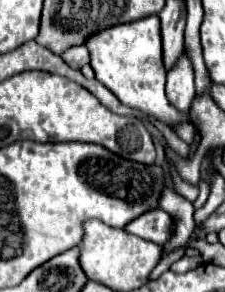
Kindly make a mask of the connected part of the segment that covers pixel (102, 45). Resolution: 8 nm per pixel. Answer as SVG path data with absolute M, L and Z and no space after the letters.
M146 16L128 24L116 24L106 30L98 30L90 34L84 44L90 52L90 66L106 88L110 88L118 100L130 108L142 110L168 126L176 122L188 122L188 116L178 114L174 106L170 106L164 94L166 70L162 66L162 40L158 38L158 16Z

